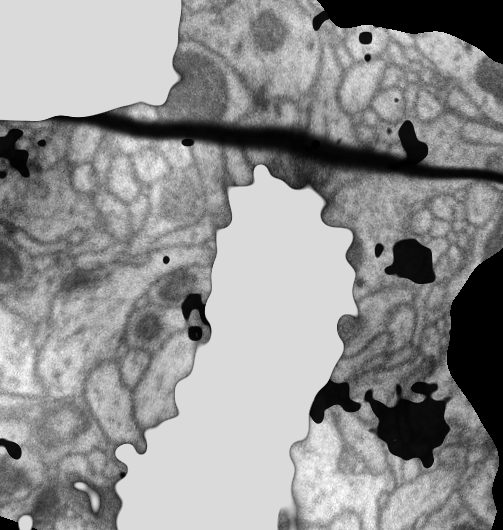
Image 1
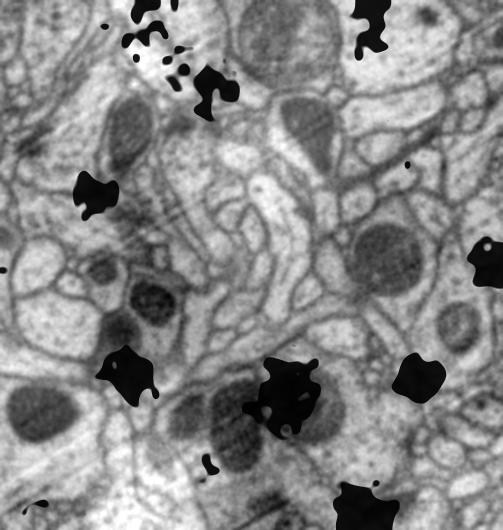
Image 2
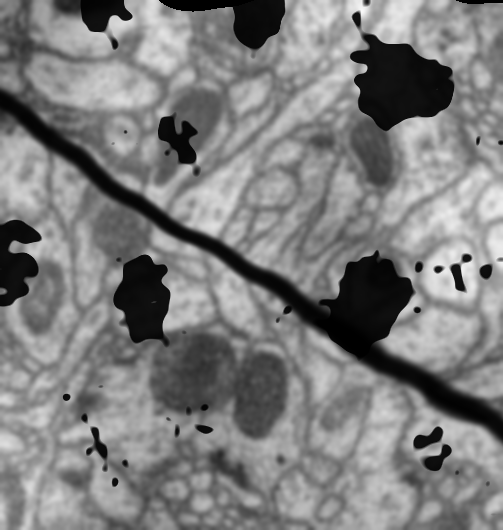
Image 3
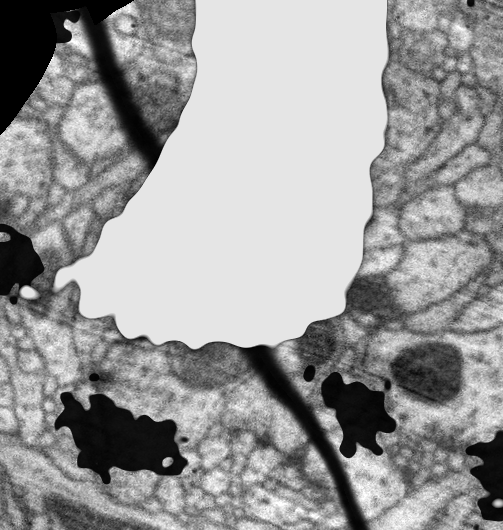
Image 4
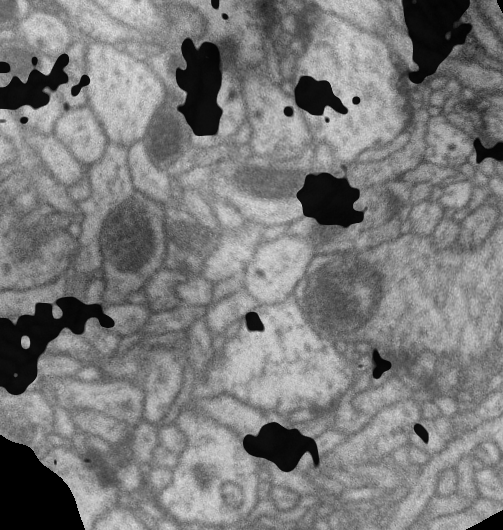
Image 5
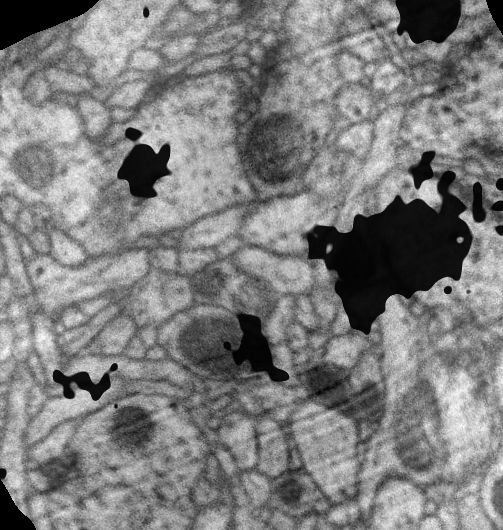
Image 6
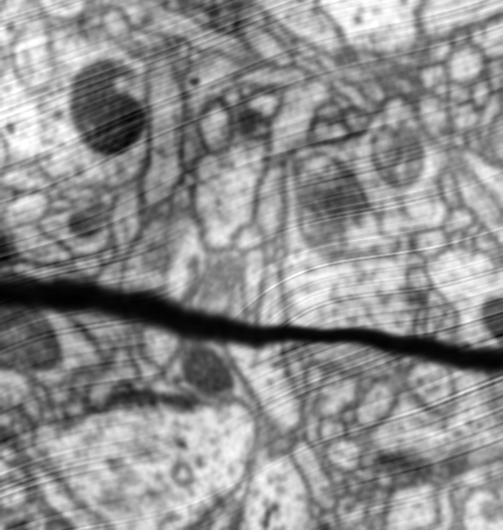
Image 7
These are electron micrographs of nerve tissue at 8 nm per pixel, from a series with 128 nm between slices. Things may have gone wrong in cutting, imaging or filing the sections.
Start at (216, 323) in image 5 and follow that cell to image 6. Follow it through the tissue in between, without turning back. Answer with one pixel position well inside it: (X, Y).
(209, 230)

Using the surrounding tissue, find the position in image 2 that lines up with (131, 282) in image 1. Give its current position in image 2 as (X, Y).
(137, 249)

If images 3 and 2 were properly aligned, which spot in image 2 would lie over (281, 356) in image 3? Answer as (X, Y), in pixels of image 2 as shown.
(213, 392)

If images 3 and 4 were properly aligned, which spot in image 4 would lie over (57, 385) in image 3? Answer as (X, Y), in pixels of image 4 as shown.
(66, 364)

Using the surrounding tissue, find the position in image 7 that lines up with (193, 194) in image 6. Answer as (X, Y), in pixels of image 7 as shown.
(310, 270)

